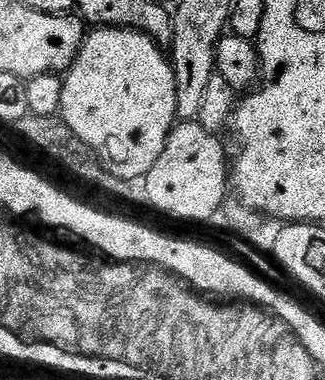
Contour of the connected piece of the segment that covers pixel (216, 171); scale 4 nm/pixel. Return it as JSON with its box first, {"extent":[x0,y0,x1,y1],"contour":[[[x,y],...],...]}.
{"extent":[142,120,230,221],"contour":[[[197,120],[180,121],[172,126],[158,163],[150,167],[142,181],[149,203],[158,212],[176,221],[208,221],[223,210],[230,193],[230,161],[227,156],[224,158],[220,139]]]}

